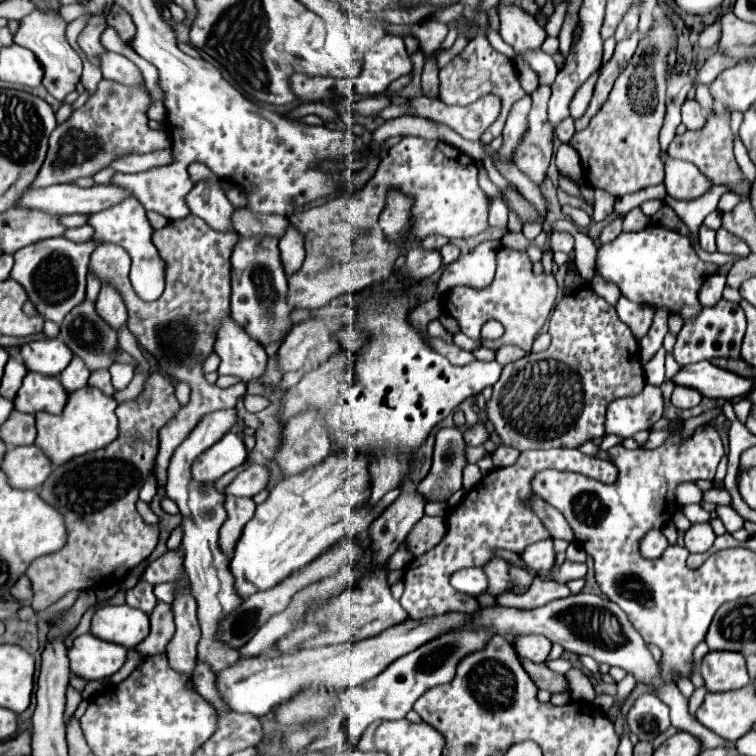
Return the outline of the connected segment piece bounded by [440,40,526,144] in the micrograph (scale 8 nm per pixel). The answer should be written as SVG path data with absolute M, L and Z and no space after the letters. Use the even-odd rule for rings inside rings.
M476 40L470 42L444 68L440 68L440 92L442 92L442 102L460 104L460 106L472 104L488 92L498 94L502 98L502 112L498 116L498 120L482 134L484 144L490 144L494 138L498 138L502 134L502 128L504 128L504 122L506 122L506 116L508 116L512 104L518 102L522 96L526 96L526 92L522 90L522 86L516 78L516 66L512 66L512 60L506 58L504 54L496 52L488 42L476 42ZM448 78L450 78L450 82L448 82Z

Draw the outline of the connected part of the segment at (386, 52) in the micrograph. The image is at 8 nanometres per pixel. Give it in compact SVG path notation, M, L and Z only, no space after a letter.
M384 34L364 58L364 72L352 80L352 90L356 94L374 96L384 92L390 82L412 70L410 56L404 48L404 40L400 36Z

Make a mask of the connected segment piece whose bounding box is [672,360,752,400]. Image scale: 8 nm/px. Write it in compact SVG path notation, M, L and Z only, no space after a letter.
M706 360L682 366L678 370L678 374L672 378L672 382L676 386L694 388L706 398L724 398L724 400L746 394L752 388L750 378L736 376L736 374L722 370Z

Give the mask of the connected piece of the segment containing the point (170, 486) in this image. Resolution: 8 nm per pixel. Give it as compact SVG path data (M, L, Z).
M236 408L216 410L212 414L206 414L196 424L196 428L188 434L186 442L182 442L174 450L170 466L168 466L168 482L166 482L166 496L178 504L178 508L184 516L184 520L182 520L182 528L184 528L182 548L186 552L184 570L192 584L192 596L198 602L198 620L202 626L202 638L198 642L198 660L206 662L214 674L220 674L220 670L224 670L224 666L232 666L240 660L240 652L232 650L232 646L224 646L224 642L220 642L220 638L216 638L216 634L220 634L220 618L224 618L224 614L230 614L232 610L236 610L236 606L240 606L242 598L240 598L240 594L236 594L232 572L228 570L230 556L226 556L218 544L220 526L226 520L224 494L216 492L214 484L194 482L190 476L190 466L198 454L202 454L212 444L216 444L226 432L230 432L230 428L236 422L238 422Z

